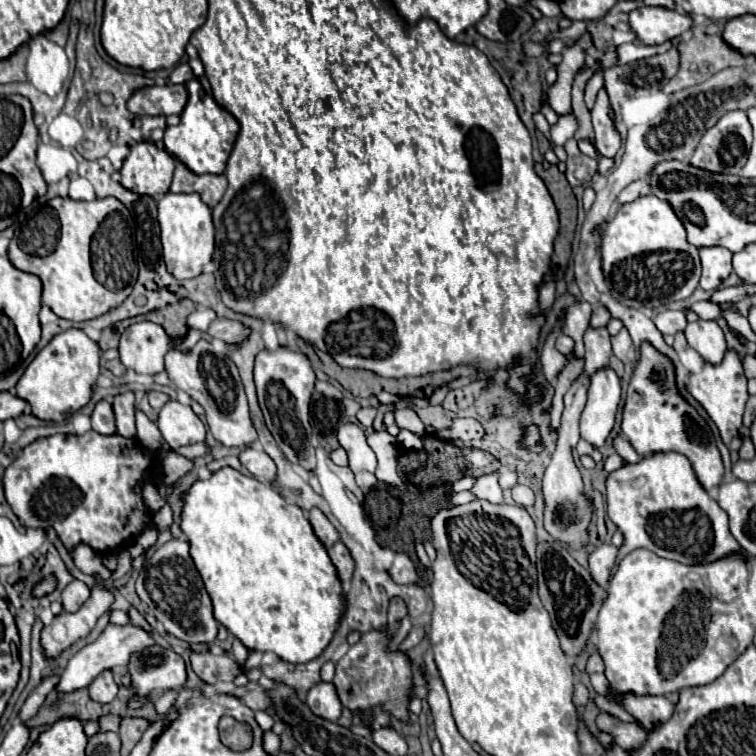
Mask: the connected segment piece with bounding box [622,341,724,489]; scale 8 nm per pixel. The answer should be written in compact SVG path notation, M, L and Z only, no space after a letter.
M644 341L640 345L640 359L634 363L624 409L622 409L622 433L640 455L656 451L678 451L690 459L698 481L704 489L722 483L724 465L716 439L704 421L704 417L680 395L674 379L672 361L662 355L654 345Z

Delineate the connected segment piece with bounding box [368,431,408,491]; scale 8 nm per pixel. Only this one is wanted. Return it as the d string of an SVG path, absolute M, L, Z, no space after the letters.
M376 431L368 435L368 445L378 457L378 469L376 469L378 479L400 491L408 491L408 483L404 483L396 471L396 457L398 457L398 451L394 447L396 439L386 431Z

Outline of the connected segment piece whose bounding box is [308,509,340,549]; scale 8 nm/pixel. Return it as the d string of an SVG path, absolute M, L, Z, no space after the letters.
M312 509L312 511L308 513L308 521L310 521L316 537L322 541L322 545L324 545L326 549L332 547L332 545L338 541L340 535L338 535L336 527L328 521L328 517L326 517L320 509Z

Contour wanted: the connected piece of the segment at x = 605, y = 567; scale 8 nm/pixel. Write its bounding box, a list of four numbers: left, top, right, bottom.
[588,545,618,587]

